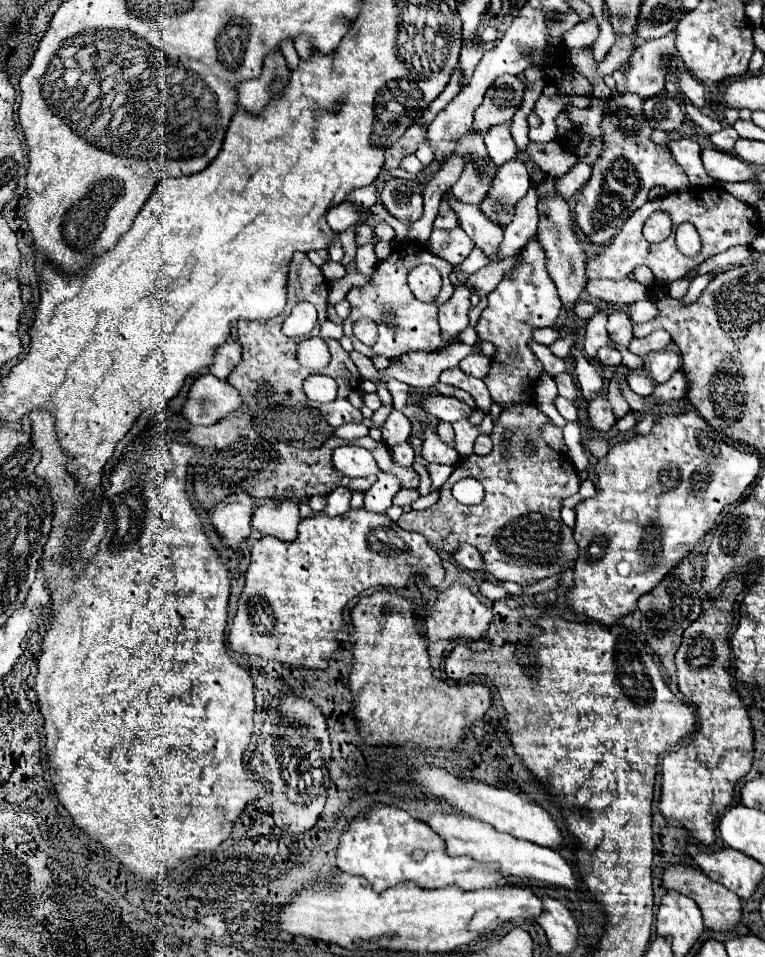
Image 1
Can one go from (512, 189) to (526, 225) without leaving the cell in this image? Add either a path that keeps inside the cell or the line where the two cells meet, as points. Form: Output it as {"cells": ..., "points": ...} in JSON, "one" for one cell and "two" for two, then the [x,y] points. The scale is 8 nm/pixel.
{"cells":"two","points":[[504,228],[513,220],[514,208],[516,207],[516,204],[527,194],[527,191],[531,187]]}

